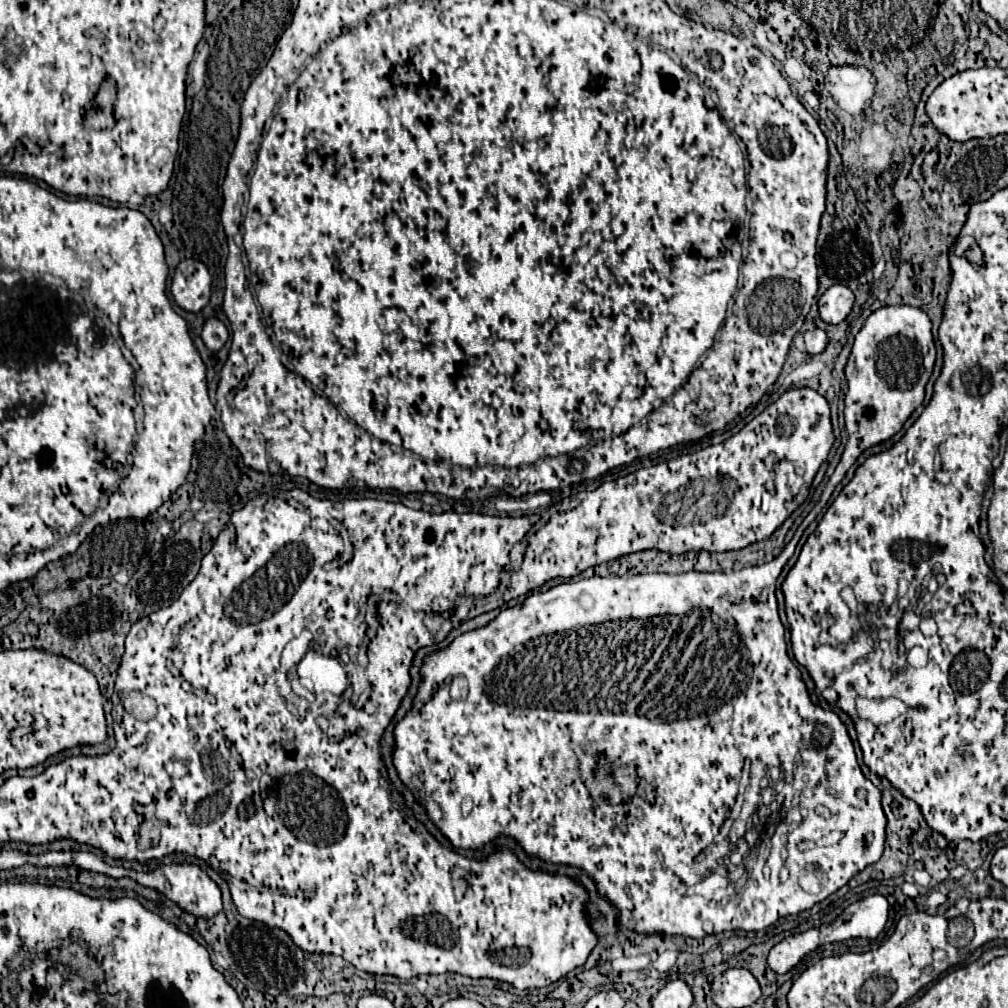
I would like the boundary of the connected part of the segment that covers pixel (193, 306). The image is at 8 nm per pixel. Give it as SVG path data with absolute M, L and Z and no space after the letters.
M186 258L178 264L172 278L172 296L188 312L200 312L210 300L212 278L206 264Z

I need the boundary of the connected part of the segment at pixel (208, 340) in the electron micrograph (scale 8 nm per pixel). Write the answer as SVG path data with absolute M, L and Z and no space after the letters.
M210 318L204 324L202 340L204 340L204 344L210 350L220 350L226 344L226 340L228 340L228 330L226 330L226 326L218 318Z

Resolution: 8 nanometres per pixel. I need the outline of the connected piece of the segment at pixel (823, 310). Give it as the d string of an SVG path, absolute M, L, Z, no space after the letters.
M834 284L820 296L818 312L826 324L840 324L850 314L852 304L854 304L854 292L848 286Z

